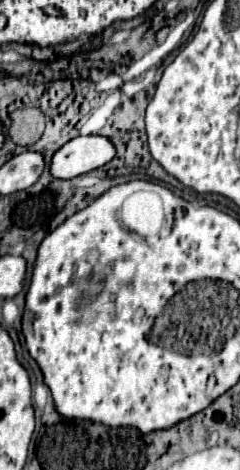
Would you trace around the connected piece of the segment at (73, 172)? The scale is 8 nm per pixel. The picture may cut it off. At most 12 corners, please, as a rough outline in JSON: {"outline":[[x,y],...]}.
{"outline":[[87,135],[51,157],[49,173],[73,179],[115,157],[107,137]]}

